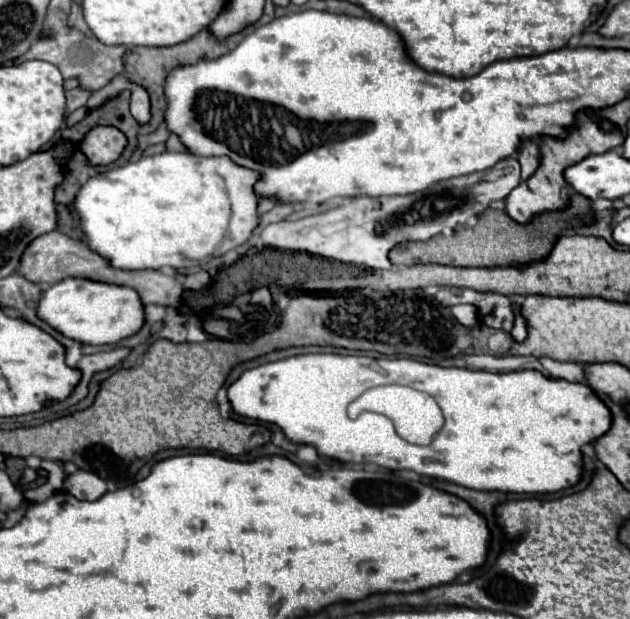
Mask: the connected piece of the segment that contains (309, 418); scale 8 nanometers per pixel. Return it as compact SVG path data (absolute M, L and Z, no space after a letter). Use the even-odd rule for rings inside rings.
M299 354L299 356L267 362L267 364L251 368L251 370L245 370L227 388L227 400L229 400L235 414L239 414L243 418L275 424L283 430L287 440L291 440L295 444L313 446L321 456L327 456L327 458L333 458L333 460L339 460L339 462L349 462L349 464L373 462L373 464L389 468L389 470L413 470L417 474L447 480L447 482L453 482L453 484L459 484L459 486L465 486L465 488L471 488L471 490L499 490L499 492L515 492L515 494L527 494L527 492L547 494L547 492L557 492L557 490L575 486L581 478L581 450L579 448L583 444L589 444L591 438L595 438L595 434L605 434L607 426L611 426L611 418L607 418L607 406L603 406L603 402L599 402L599 398L595 398L595 394L591 394L591 390L587 390L587 386L583 386L579 382L545 378L543 374L539 374L535 370L519 370L519 372L505 372L505 374L483 372L483 370L473 372L473 370L467 370L467 368L443 368L443 366L435 366L435 364L425 364L425 362L417 362L417 360L411 360L411 358L369 358L369 356L345 356L345 354ZM385 384L407 384L411 388L417 388L417 390L423 390L423 392L431 394L439 402L445 424L433 436L433 442L429 446L411 446L409 442L403 442L403 438L399 438L395 434L395 430L391 430L391 420L387 420L381 414L359 414L357 420L351 420L347 416L347 406L355 398L359 398L361 392L365 392L369 388L375 388L375 386L385 386Z

